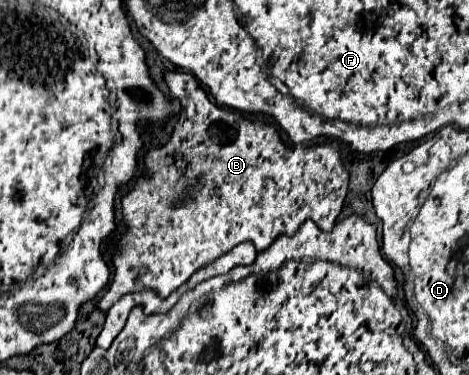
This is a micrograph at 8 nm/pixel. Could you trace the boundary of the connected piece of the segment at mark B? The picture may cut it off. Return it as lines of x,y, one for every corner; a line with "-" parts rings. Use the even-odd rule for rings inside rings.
167,73
165,81
183,109
183,117
177,121
175,127
175,133
181,137
181,161
173,163
173,167
181,169
181,173
165,173
157,181
137,183
133,193
123,197
123,201
139,201
123,203
125,219
151,221
145,221
145,225
127,231
121,251
113,257
113,281
97,303
101,311
107,311
121,295
141,289
153,289
161,297
167,297
171,291
183,285
195,269
211,263
241,241
251,241
257,251
263,251
273,243
277,235
293,235
305,219
315,221
315,225
323,231
331,231
347,195
349,173
341,163
341,151
337,143
325,143
315,147
287,147
273,125
245,119
245,115
239,111
229,111
225,107
215,105
189,73
-
155,219
177,219
177,225
173,223
171,233
159,229
159,237
151,237
151,225

